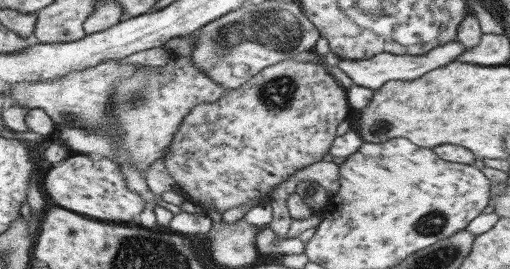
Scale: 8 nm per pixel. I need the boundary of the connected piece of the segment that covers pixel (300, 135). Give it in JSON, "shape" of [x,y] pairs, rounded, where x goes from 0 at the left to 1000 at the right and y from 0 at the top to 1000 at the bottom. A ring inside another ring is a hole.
{"shape":[[[553,223],[549,234],[527,242],[512,257],[500,279],[494,279],[475,320],[445,335],[425,375],[418,383],[388,383],[361,435],[353,472],[339,498],[331,565],[318,584],[324,628],[343,669],[345,695],[365,740],[388,755],[400,792],[410,796],[412,777],[422,777],[433,796],[443,777],[465,770],[465,762],[486,758],[488,747],[500,755],[527,755],[527,725],[537,688],[549,684],[567,647],[592,621],[610,613],[629,595],[629,584],[643,569],[645,543],[657,517],[661,468],[676,442],[684,413],[684,390],[678,375],[678,342],[657,294],[622,234],[596,234],[586,227]]]}

